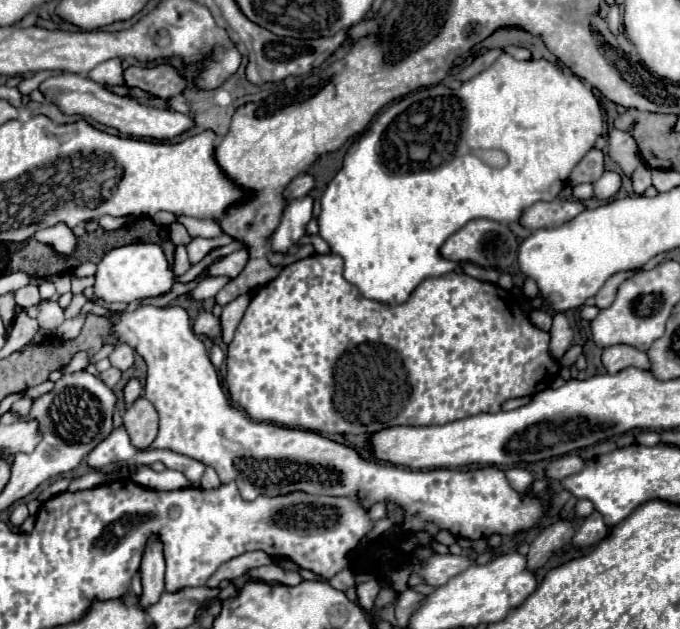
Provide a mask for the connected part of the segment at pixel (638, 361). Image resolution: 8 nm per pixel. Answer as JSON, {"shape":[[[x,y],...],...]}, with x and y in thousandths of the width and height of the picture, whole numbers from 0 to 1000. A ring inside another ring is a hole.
{"shape":[[[901,548],[890,552],[884,574],[896,593],[907,593],[919,583],[940,583],[940,587],[954,587],[954,571],[951,561],[928,552],[928,548]]]}

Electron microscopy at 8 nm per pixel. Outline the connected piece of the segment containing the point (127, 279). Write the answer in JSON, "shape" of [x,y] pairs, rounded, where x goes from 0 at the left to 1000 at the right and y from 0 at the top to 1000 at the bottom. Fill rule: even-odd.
{"shape":[[[193,386],[184,393],[163,396],[143,418],[137,463],[154,482],[193,482],[199,475],[228,472],[254,456],[254,431],[234,390],[225,386]]]}

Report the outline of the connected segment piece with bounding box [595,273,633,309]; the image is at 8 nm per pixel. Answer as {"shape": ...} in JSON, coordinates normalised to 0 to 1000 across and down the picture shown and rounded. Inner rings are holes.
{"shape":[[[907,434],[907,437],[901,437],[899,444],[893,444],[893,450],[881,459],[881,466],[875,469],[875,488],[878,491],[893,491],[899,482],[901,482],[901,475],[904,475],[904,466],[907,466],[907,456],[910,456],[910,450],[913,447],[919,447],[922,440],[928,440],[931,434]]]}

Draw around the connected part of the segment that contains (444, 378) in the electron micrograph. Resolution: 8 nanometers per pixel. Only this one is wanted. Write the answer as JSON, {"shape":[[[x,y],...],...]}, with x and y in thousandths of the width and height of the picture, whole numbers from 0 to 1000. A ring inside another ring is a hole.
{"shape":[[[457,405],[443,415],[434,415],[413,428],[413,434],[396,447],[384,463],[366,479],[366,488],[349,517],[346,536],[334,555],[334,618],[340,638],[354,647],[372,669],[393,669],[416,679],[451,682],[463,688],[516,688],[516,692],[546,692],[566,679],[581,676],[651,676],[672,666],[684,666],[704,657],[731,657],[737,641],[754,631],[787,628],[793,615],[801,615],[801,606],[810,609],[822,593],[822,577],[807,564],[807,529],[790,523],[778,504],[766,494],[763,482],[751,472],[749,463],[696,444],[684,434],[657,434],[651,440],[625,444],[607,469],[590,485],[563,485],[557,479],[537,475],[522,453],[504,440],[504,412],[499,405]]]}

